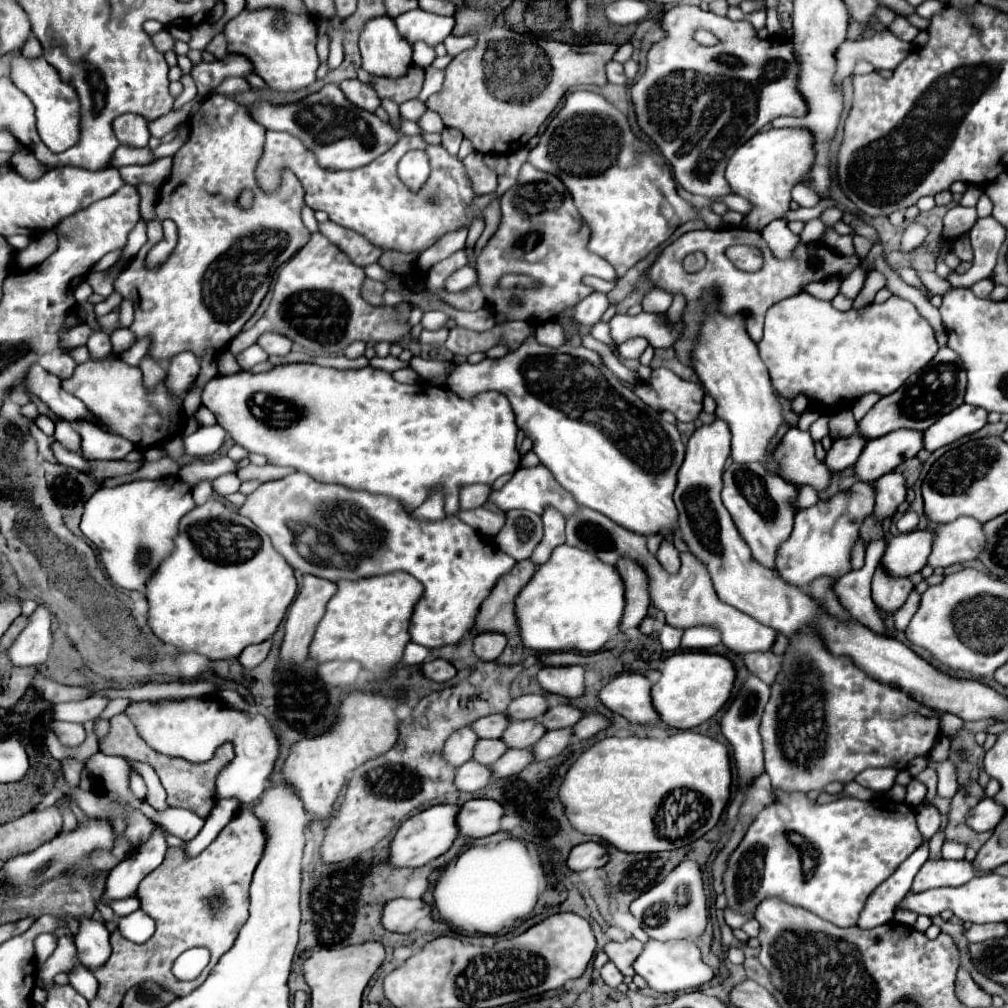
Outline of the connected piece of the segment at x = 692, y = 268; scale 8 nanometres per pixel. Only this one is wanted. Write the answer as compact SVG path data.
M692 252L684 258L684 270L686 272L698 272L704 268L704 264L706 264L706 258L702 252Z

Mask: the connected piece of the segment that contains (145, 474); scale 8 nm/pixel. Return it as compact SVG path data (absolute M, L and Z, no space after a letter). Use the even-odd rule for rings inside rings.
M167 456L155 462L145 461L142 467L134 474L119 478L108 478L108 480L104 480L104 486L114 486L114 484L122 484L144 478L157 479L172 476L176 474L176 467L178 474L180 466Z

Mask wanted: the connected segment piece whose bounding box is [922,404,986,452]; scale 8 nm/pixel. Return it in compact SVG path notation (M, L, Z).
M962 404L950 414L944 414L930 430L924 430L924 448L928 452L934 452L946 444L952 444L954 440L972 434L980 430L986 424L986 410Z

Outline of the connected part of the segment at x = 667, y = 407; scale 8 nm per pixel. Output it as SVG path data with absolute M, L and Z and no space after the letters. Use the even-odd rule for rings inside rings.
M668 368L652 370L650 378L638 380L632 390L654 410L672 412L678 422L694 422L702 410L704 388L682 380Z

